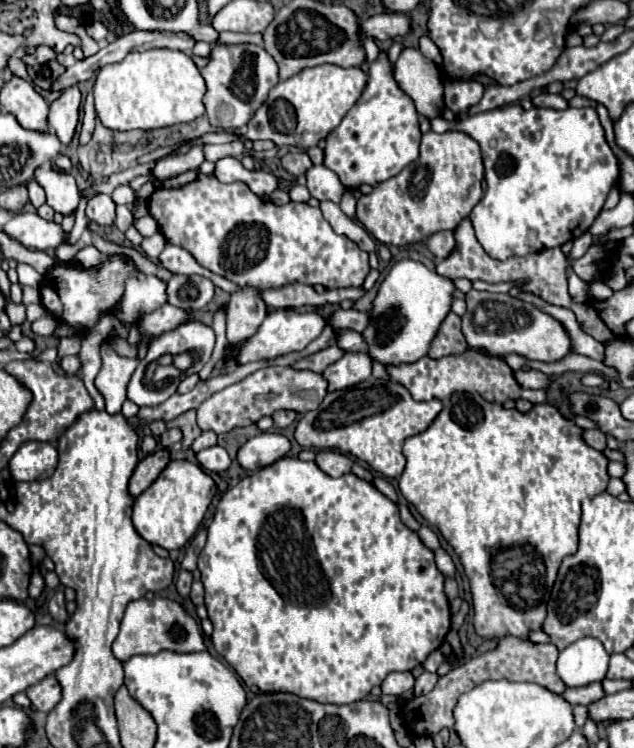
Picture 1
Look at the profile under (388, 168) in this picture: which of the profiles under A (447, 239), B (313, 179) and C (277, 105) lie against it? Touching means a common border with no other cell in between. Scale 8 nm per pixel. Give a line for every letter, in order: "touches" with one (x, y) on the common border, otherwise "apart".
A: apart
B: touches (336, 175)
C: touches (351, 107)

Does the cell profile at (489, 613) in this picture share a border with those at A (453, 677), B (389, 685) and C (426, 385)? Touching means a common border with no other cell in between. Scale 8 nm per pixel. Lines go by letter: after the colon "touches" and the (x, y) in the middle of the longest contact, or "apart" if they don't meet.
A: touches (514, 636)
B: apart
C: touches (476, 393)

